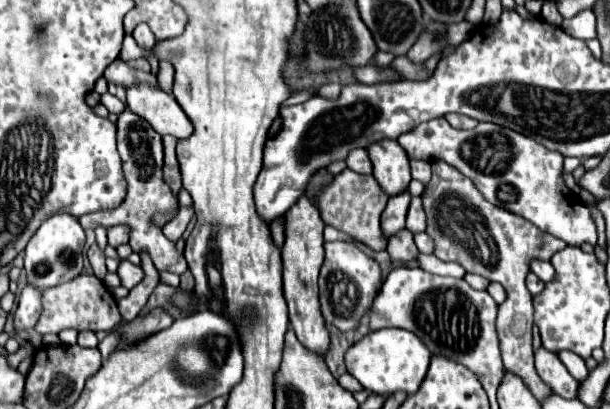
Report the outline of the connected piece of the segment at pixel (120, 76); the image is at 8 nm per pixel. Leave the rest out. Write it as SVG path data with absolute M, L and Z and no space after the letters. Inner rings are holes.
M119 58L107 66L105 78L107 78L107 82L115 82L115 84L121 84L125 88L131 86L131 84L139 84L139 82L149 82L149 84L157 82L153 78L153 74L147 74L143 70L137 70L137 68L131 68L129 64L125 64Z

